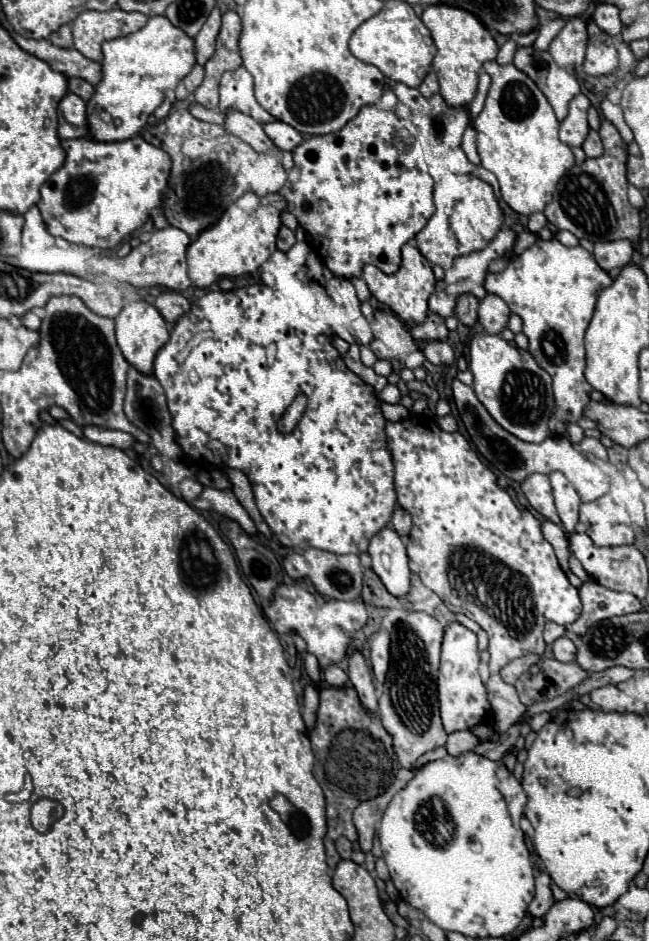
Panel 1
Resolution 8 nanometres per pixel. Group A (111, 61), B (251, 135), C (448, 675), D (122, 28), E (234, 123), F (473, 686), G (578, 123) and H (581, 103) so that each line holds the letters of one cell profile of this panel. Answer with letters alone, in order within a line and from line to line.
A
B E
C F
D
G H

